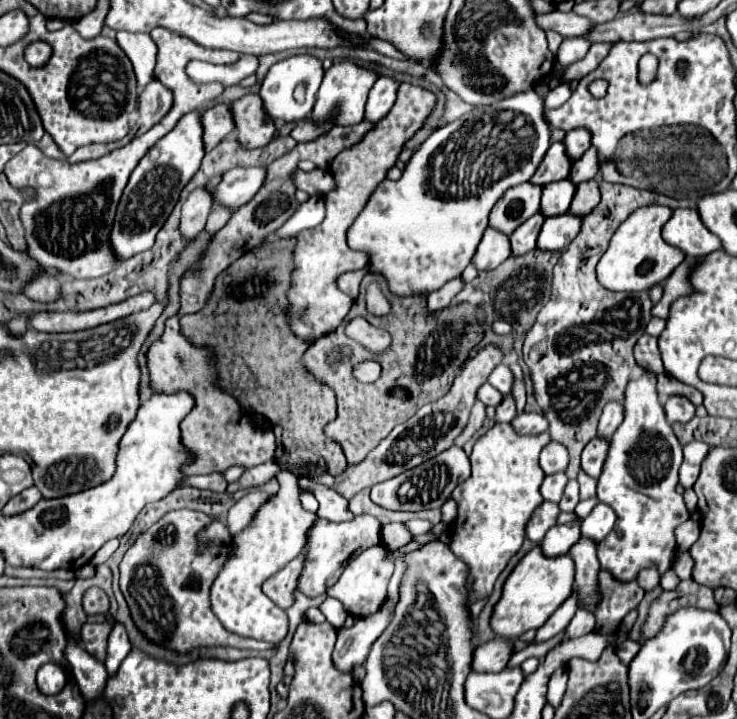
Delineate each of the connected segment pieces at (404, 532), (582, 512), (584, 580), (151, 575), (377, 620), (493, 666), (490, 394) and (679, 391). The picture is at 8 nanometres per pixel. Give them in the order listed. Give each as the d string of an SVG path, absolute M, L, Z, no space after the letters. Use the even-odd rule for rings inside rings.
M404 523L384 525L384 529L382 529L382 543L388 545L390 549L400 549L412 541L414 541L414 535L406 529Z
M590 497L590 499L584 499L584 501L580 501L578 505L576 505L576 515L580 517L580 519L584 519L594 507L596 507L596 503L598 503L598 499L596 497Z
M580 539L570 555L576 563L576 589L578 589L578 609L586 609L594 613L602 601L602 593L598 589L598 573L600 563L596 557L596 543L590 539Z
M180 509L170 511L126 551L120 563L120 591L130 607L132 621L140 633L152 643L164 645L178 653L190 653L196 647L238 647L266 651L276 647L272 643L254 641L236 633L228 633L220 619L210 609L210 587L216 573L222 571L230 559L230 545L210 545L208 551L198 549L198 533L208 527L210 517L200 511Z
M380 609L376 615L358 619L354 627L338 629L338 641L334 649L334 665L340 671L352 671L354 665L364 663L372 643L390 623L390 609Z
M494 637L486 643L480 643L474 651L474 661L472 661L472 669L480 671L480 673L498 673L502 669L506 669L508 659L512 657L514 647L512 647L512 639L500 639Z
M482 385L482 389L478 389L478 399L486 405L486 407L498 407L502 403L502 395L500 391L496 391L492 385Z
M660 373L658 375L658 393L660 395L682 395L682 397L686 397L686 399L690 399L696 407L702 403L702 395L700 395L700 391L696 391L694 387L690 387L690 385L684 385L684 383L680 383L680 381L676 381L674 377L670 377L668 373Z

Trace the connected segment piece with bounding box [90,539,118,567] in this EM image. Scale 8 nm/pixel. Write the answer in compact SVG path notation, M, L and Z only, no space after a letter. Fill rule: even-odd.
M118 539L108 541L106 545L102 545L102 547L96 551L96 555L92 557L92 561L90 561L90 563L92 563L94 567L96 567L96 565L102 565L102 563L104 563L104 561L106 561L106 559L116 551L116 549L118 549Z

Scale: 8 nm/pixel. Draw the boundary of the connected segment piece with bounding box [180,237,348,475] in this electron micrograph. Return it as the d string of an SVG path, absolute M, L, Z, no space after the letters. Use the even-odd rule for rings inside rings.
M296 237L264 243L260 257L246 253L216 279L214 293L206 307L198 313L180 317L182 333L194 345L214 349L220 387L232 393L244 411L260 413L276 431L278 443L286 453L284 465L296 471L308 461L324 459L330 475L340 475L346 469L346 459L336 441L324 435L324 425L336 419L334 391L312 379L302 365L306 339L292 335L288 327L288 287L292 277L292 251ZM304 441L304 451L302 451Z

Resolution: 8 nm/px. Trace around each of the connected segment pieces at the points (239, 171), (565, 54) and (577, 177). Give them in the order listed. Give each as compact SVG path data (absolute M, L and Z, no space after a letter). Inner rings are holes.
M234 167L232 171L226 171L222 177L222 183L218 185L218 191L216 191L218 201L236 211L242 203L248 203L254 198L263 184L265 176L264 167Z
M564 37L562 45L556 51L556 61L564 67L574 63L574 61L580 61L588 53L590 45L592 43L586 37Z
M590 147L578 161L574 161L572 171L570 171L570 181L574 183L582 183L582 181L590 181L596 177L600 165L598 165L598 155L596 155L596 147Z

